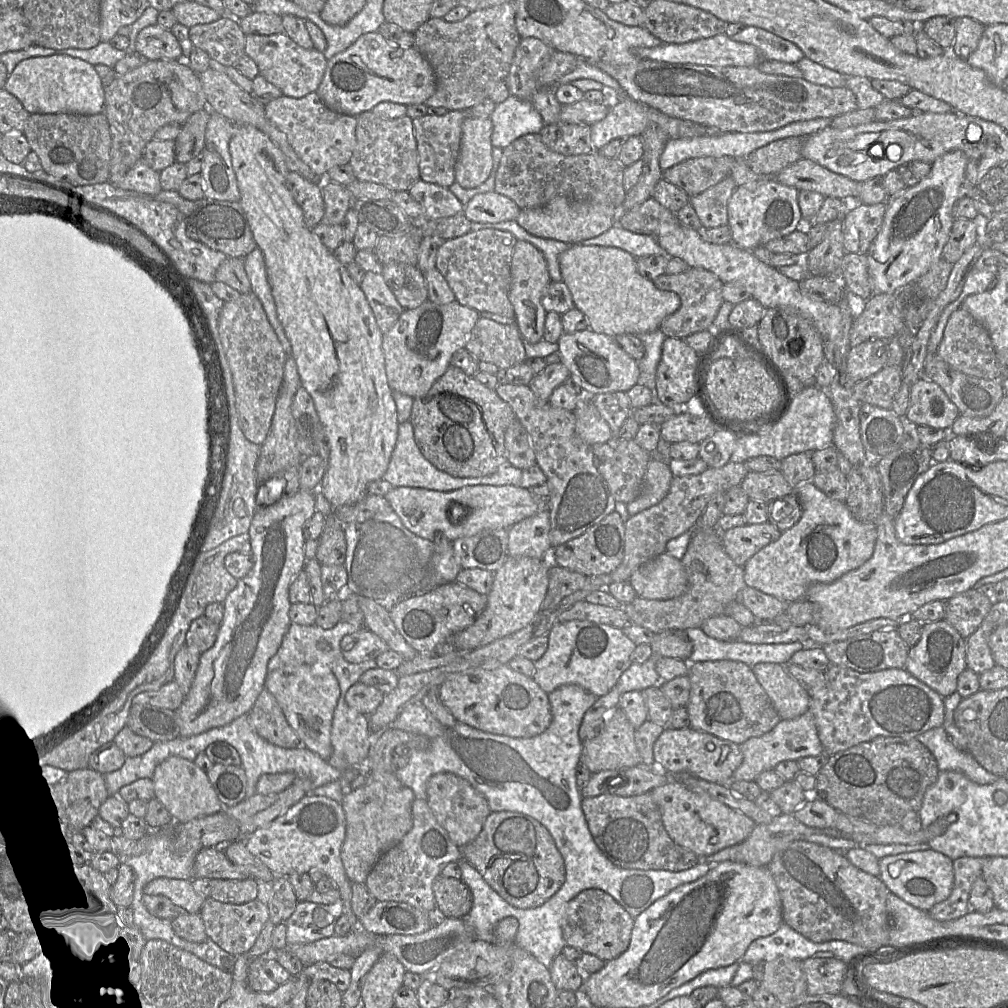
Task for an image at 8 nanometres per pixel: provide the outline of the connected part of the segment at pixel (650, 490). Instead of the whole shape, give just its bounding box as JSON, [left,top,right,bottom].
[627,458,674,516]

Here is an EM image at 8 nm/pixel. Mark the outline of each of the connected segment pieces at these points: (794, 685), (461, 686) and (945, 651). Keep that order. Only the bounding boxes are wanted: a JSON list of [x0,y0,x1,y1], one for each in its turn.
[[752,663,811,719],[439,664,552,738],[905,619,966,698]]

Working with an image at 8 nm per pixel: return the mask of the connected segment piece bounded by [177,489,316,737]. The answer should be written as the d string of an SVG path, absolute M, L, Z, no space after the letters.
M300 489L294 495L283 495L270 506L257 508L248 531L253 568L227 595L216 642L200 655L192 686L177 710L181 737L225 726L249 714L265 688L268 662L278 652L292 624L289 587L307 560L304 524L316 512L315 496L315 491Z

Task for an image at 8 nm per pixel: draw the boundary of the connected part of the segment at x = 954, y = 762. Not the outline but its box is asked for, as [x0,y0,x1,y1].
[917,726,998,785]

